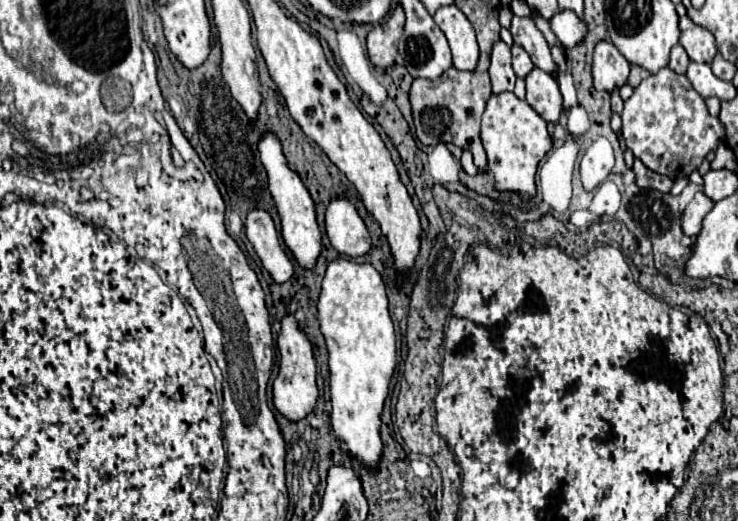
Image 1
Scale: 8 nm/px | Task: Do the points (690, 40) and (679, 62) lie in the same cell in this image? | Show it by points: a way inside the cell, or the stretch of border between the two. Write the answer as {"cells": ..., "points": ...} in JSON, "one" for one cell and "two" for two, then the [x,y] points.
{"cells":"two","points":[[679,43],[681,44],[681,46],[683,46],[683,48],[685,48],[685,52],[687,52],[687,54],[689,55],[690,61]]}

